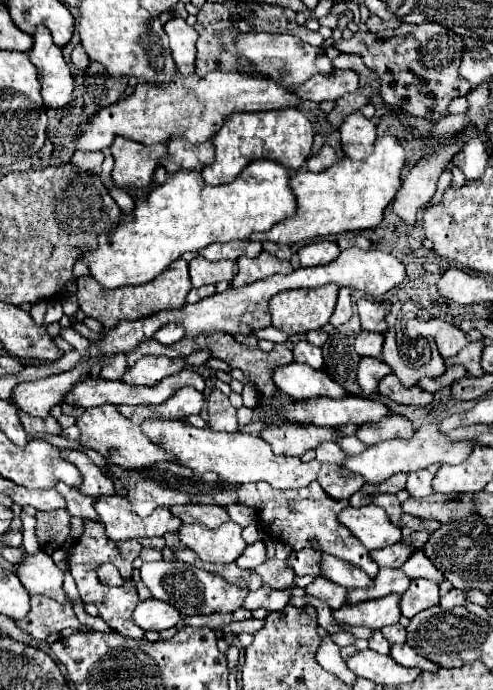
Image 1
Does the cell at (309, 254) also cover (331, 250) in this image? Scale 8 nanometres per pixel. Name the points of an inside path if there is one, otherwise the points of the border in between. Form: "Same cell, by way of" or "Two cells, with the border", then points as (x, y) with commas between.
Same cell, by way of (322, 252)

